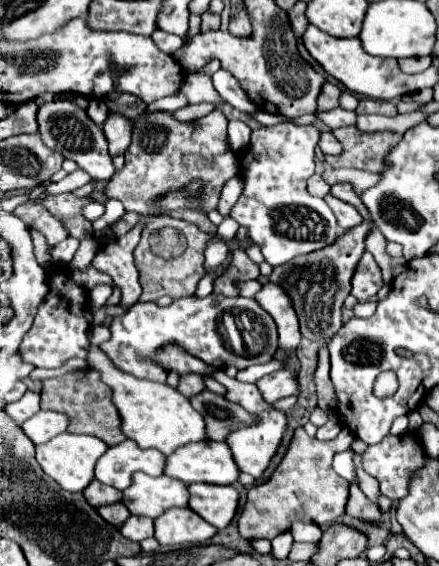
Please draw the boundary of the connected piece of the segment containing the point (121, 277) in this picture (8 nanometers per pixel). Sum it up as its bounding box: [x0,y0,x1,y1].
[93,227,141,307]

